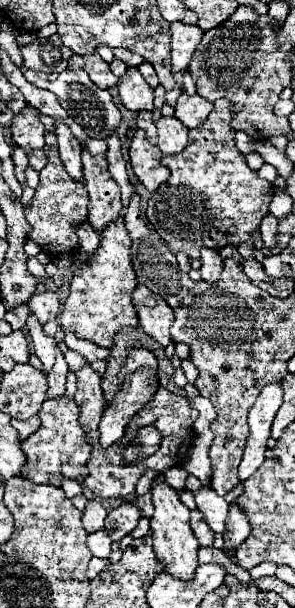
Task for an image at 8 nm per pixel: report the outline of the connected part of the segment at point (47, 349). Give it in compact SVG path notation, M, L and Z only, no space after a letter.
M33 315L27 317L27 329L29 329L35 355L43 363L43 373L49 373L55 363L55 337L47 337L41 329L41 323Z

